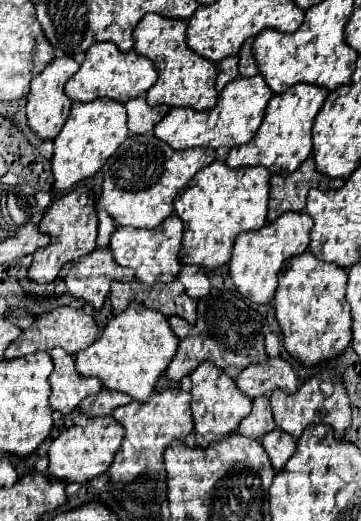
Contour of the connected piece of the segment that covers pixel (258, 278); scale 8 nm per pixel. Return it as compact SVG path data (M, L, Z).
M284 213L284 217L278 217L274 223L268 223L258 231L240 233L236 237L230 259L230 277L240 295L250 299L252 303L270 303L274 299L278 287L278 273L284 267L284 263L292 255L296 257L308 249L310 229L312 219L308 219L306 213Z

